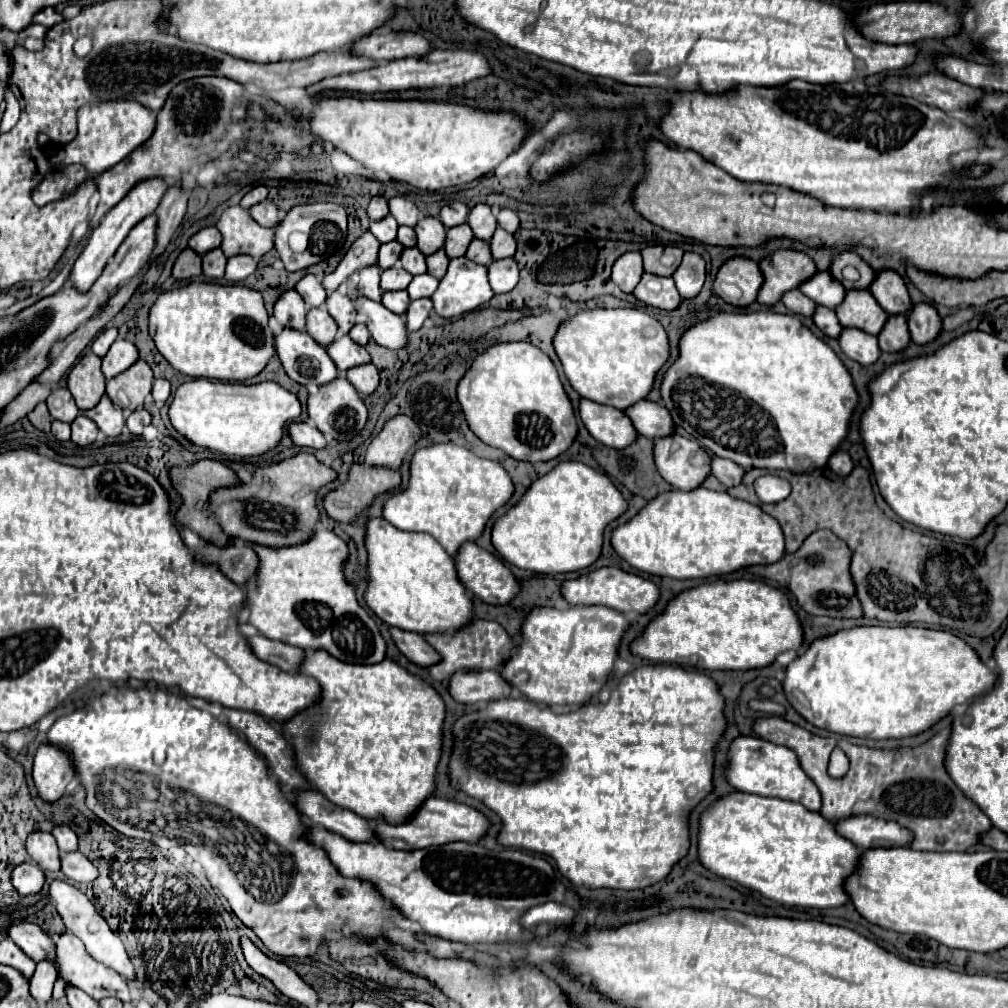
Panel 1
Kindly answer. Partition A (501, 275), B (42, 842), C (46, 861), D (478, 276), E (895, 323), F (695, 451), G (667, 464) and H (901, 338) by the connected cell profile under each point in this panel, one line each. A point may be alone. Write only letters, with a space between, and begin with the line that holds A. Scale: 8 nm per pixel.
A
B C
D
E H
F G

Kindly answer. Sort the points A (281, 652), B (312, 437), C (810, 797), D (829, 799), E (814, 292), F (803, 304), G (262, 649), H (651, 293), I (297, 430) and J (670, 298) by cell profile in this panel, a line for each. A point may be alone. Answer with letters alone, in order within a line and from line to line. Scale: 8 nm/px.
A G
B I
C
D
E
F
H J

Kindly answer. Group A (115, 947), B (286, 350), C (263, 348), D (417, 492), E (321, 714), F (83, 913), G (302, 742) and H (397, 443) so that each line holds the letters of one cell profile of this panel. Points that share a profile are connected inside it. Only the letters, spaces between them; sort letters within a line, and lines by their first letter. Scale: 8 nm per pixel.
A F
B
C
D
E G
H

